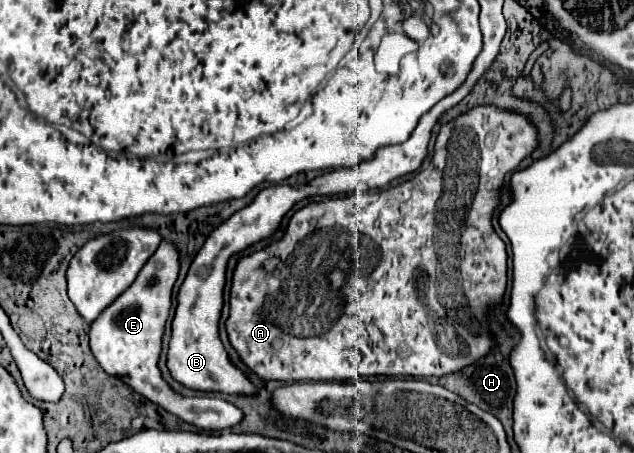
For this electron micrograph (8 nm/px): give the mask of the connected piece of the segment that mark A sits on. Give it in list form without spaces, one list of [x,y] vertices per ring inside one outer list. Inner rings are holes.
[[[477,106],[463,116],[457,116],[453,122],[445,124],[435,142],[435,156],[431,164],[419,172],[413,180],[407,180],[391,190],[372,190],[345,196],[330,196],[323,202],[311,202],[305,208],[297,210],[285,236],[279,242],[269,244],[267,248],[249,254],[239,260],[233,286],[231,286],[231,312],[227,320],[227,334],[231,346],[237,350],[241,362],[253,370],[261,380],[281,380],[281,382],[327,382],[327,380],[353,380],[359,376],[445,376],[457,372],[469,362],[485,356],[493,344],[489,334],[489,324],[485,318],[487,306],[497,304],[505,292],[507,284],[507,252],[505,242],[495,234],[491,226],[491,214],[499,204],[499,188],[509,170],[515,170],[519,162],[531,154],[537,146],[537,132],[525,116],[499,110],[495,106]],[[269,258],[279,258],[279,264],[271,274],[265,274],[263,264]],[[459,272],[465,298],[459,298]]]

